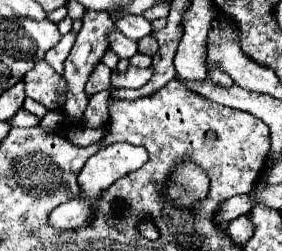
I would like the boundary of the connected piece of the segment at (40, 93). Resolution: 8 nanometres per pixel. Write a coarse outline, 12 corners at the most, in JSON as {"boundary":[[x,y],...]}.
{"boundary":[[39,61],[25,79],[27,97],[63,113],[63,75]]}

